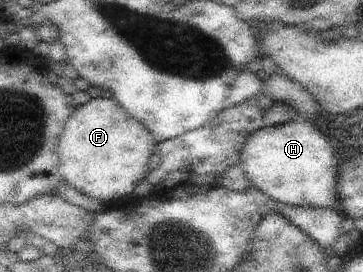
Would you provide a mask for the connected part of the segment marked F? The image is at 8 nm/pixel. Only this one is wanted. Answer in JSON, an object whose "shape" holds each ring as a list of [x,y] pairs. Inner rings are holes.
{"shape":[[[90,98],[72,113],[66,129],[58,141],[60,173],[64,181],[80,193],[122,203],[134,198],[134,189],[147,177],[148,161],[157,153],[158,143],[154,134],[138,119],[132,117],[115,98]]]}

